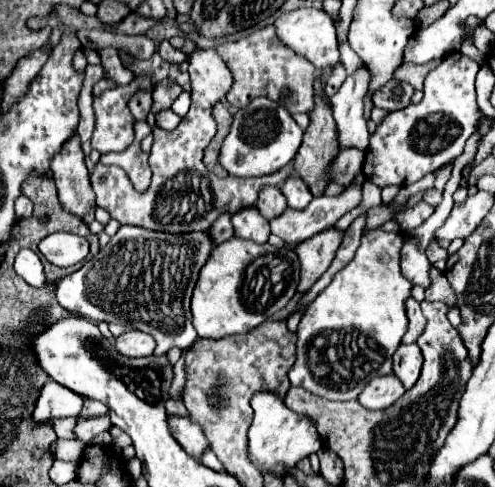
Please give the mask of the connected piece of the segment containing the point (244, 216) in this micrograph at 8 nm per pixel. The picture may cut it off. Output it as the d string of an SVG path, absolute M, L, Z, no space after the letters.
M255 206L243 208L237 214L233 214L233 228L235 236L249 238L253 242L267 242L269 238L269 220L259 214Z

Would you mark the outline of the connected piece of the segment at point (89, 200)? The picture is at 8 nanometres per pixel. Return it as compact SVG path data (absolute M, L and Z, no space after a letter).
M73 134L53 156L51 172L57 184L59 200L65 206L65 210L69 210L75 216L87 214L89 208L93 208L95 198L77 134Z

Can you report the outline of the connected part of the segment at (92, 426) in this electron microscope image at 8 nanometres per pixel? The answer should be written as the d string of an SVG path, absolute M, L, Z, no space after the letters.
M105 414L105 418L107 418L107 420L103 420L103 426L101 426L101 424L97 426L95 420L91 420L91 418L79 418L77 424L75 424L75 428L73 428L75 438L81 440L83 444L87 444L87 442L93 440L97 434L101 434L101 432L107 430L107 428L105 428L105 422L109 422L109 416Z

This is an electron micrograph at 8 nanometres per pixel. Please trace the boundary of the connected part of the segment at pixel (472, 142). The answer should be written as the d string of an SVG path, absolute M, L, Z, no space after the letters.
M477 128L475 134L469 138L469 142L467 142L467 146L465 146L465 152L454 160L451 178L445 185L443 200L441 200L441 204L435 208L435 214L429 216L429 220L427 220L423 226L419 226L417 230L411 230L411 232L405 236L405 244L403 244L403 250L401 250L401 268L403 268L405 278L409 278L413 284L421 286L423 290L429 288L429 270L431 270L431 264L429 264L429 260L427 260L427 256L425 256L425 248L427 248L427 244L435 238L435 230L437 230L437 228L447 220L447 216L451 214L451 208L453 208L453 205L455 204L453 194L459 186L461 172L463 168L469 164L469 160L475 158L477 148L479 148L479 128Z

